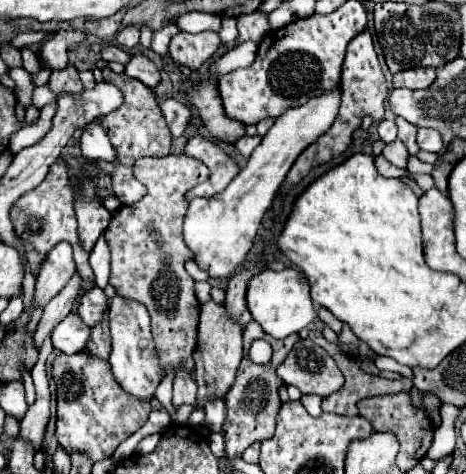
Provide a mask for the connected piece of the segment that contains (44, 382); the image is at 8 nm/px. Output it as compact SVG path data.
M46 339L42 343L40 355L36 365L32 367L32 379L36 385L36 401L28 407L26 415L20 421L20 435L28 441L34 443L36 449L40 449L40 439L44 435L44 429L48 425L50 419L50 389L48 389L48 371L46 371L46 359L52 353L52 343L50 339Z

